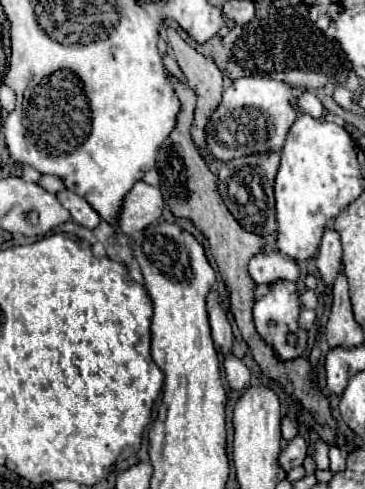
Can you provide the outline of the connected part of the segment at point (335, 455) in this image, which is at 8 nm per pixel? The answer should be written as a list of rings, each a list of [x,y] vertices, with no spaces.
[[[330,447],[330,471],[338,473],[338,471],[344,471],[344,467],[346,467],[346,461],[342,451],[338,447]]]

